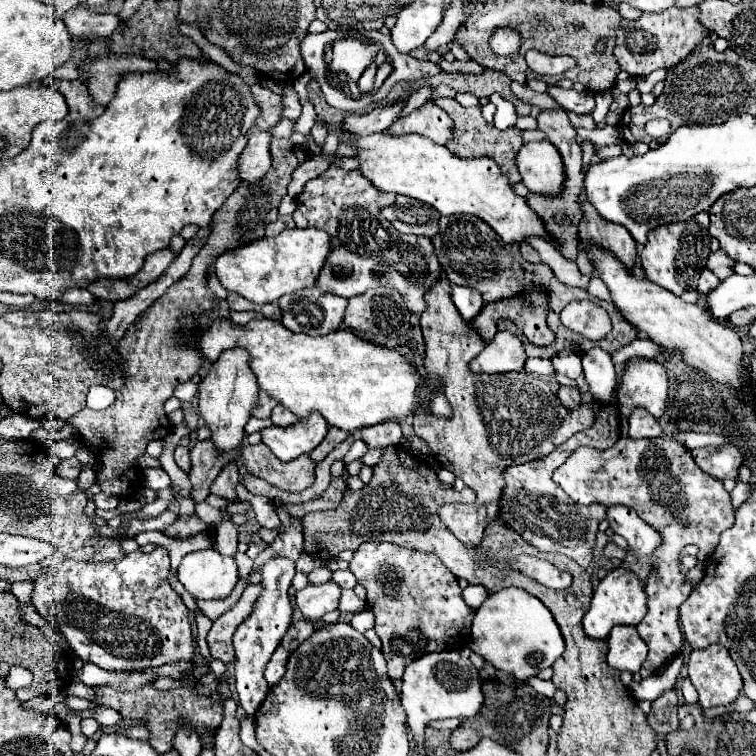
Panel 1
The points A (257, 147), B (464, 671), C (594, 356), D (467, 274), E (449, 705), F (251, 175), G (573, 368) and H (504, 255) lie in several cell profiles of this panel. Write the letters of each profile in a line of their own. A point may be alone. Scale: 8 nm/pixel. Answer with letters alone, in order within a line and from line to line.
A F
B E
C
D H
G

